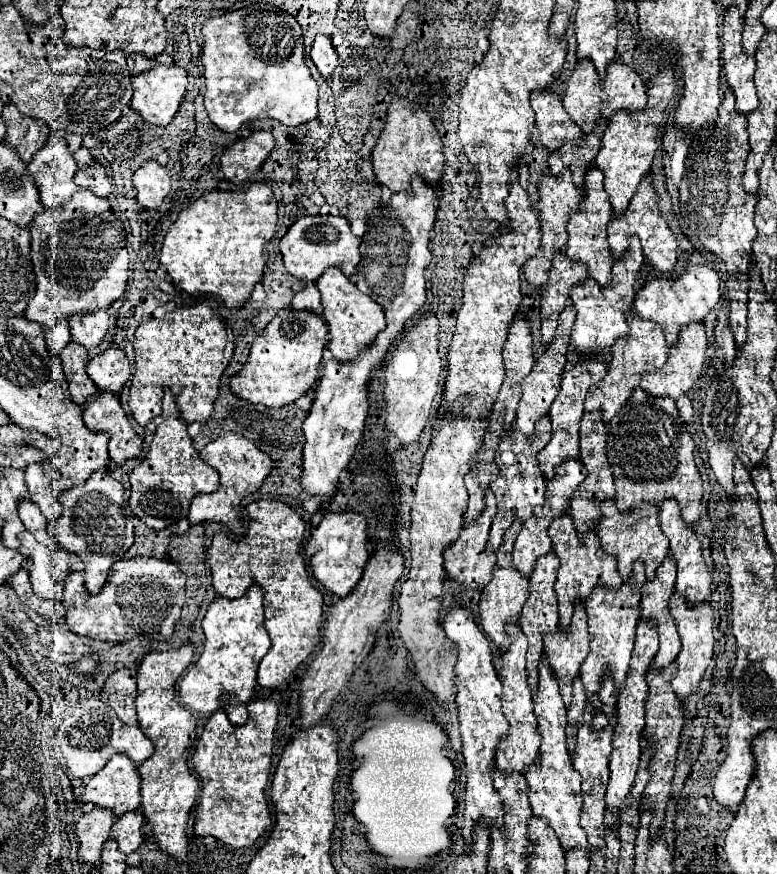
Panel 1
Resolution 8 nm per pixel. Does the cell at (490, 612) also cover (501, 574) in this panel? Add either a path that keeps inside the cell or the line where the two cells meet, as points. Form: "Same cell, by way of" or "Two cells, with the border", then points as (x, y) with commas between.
Same cell, by way of (500, 606)

